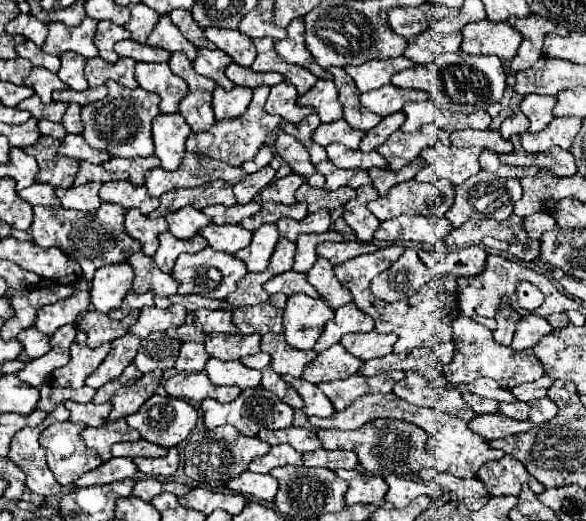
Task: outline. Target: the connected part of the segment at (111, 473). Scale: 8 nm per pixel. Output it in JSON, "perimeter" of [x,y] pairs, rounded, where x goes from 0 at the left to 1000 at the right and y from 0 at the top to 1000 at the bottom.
{"perimeter":[[[189,879],[176,887],[169,898],[142,910],[128,933],[172,933],[172,929],[189,929],[196,921],[213,921],[227,917],[234,910],[234,894],[227,891],[224,879]]]}

